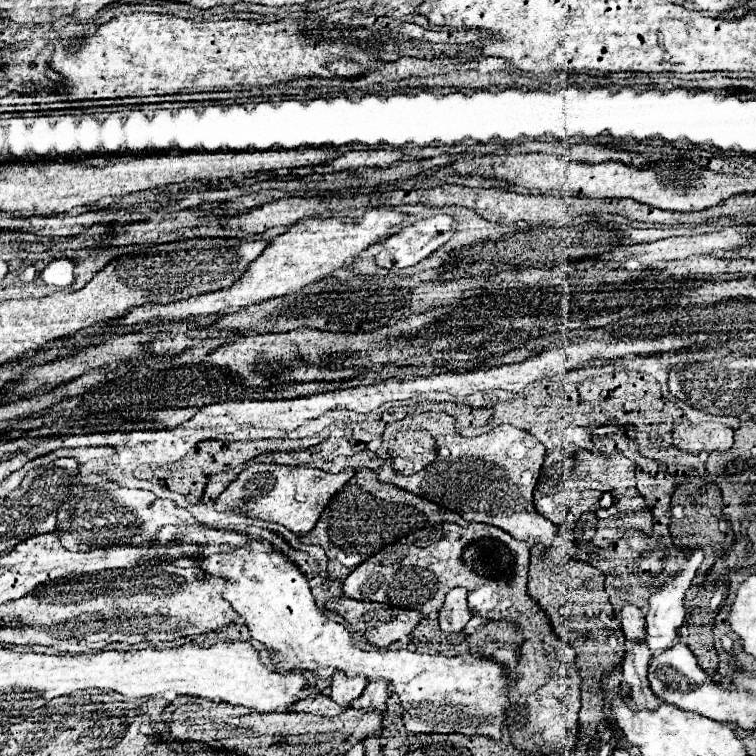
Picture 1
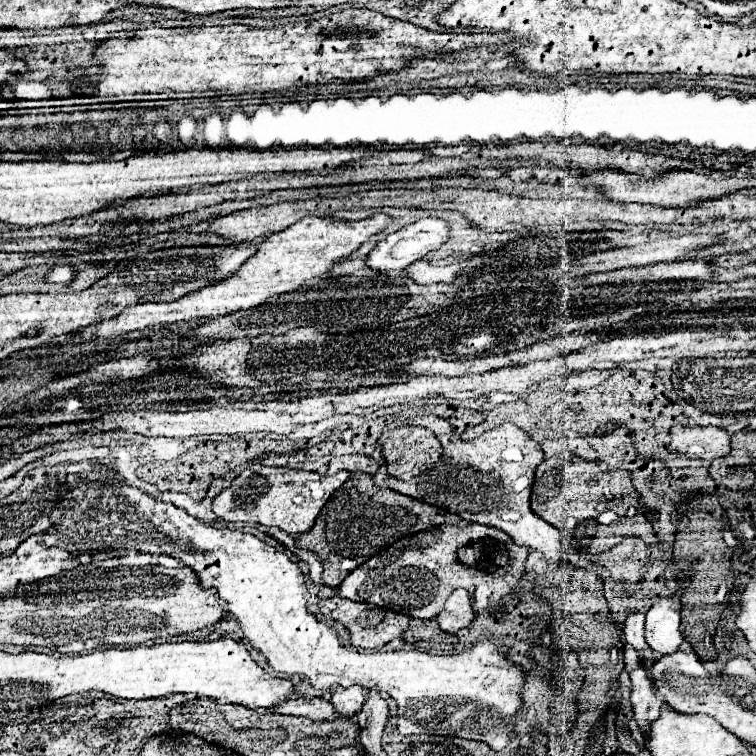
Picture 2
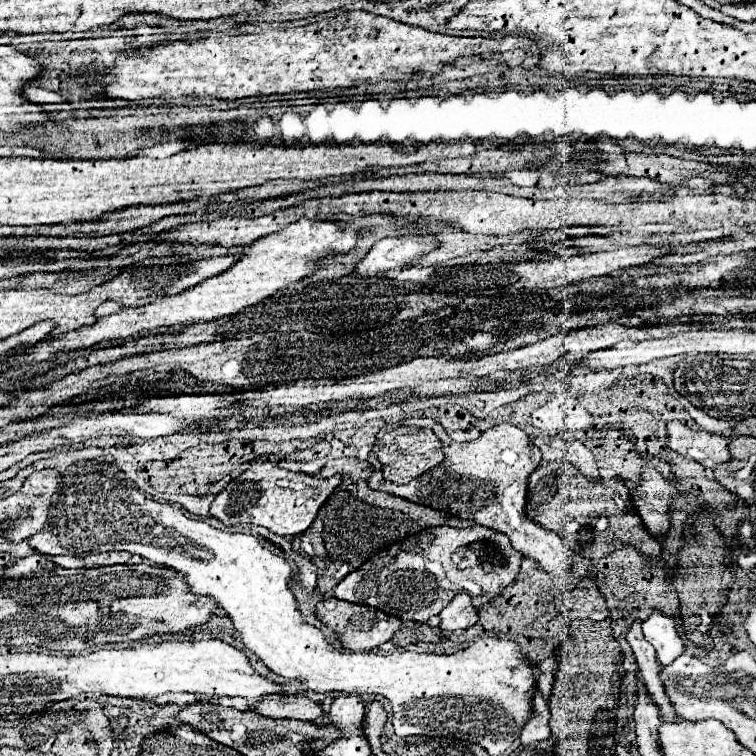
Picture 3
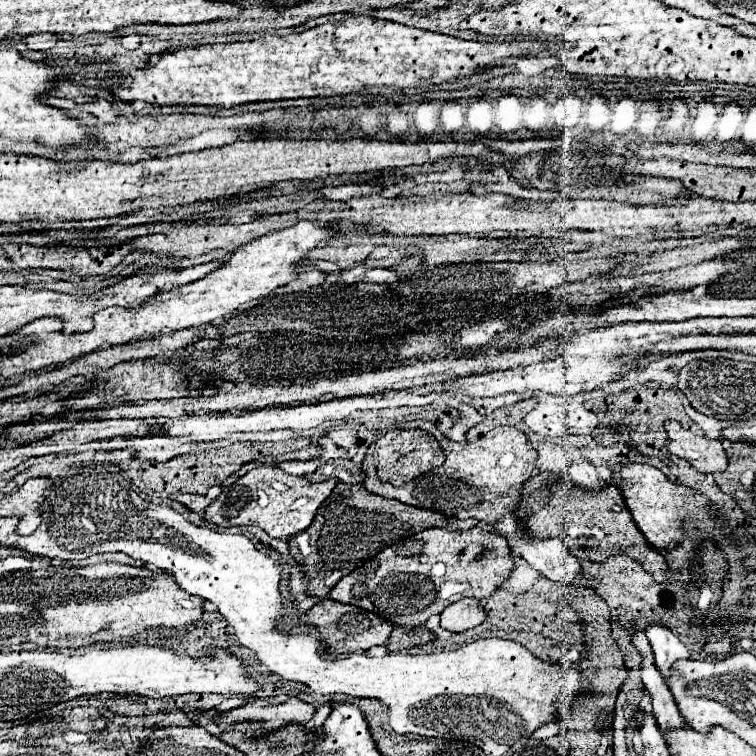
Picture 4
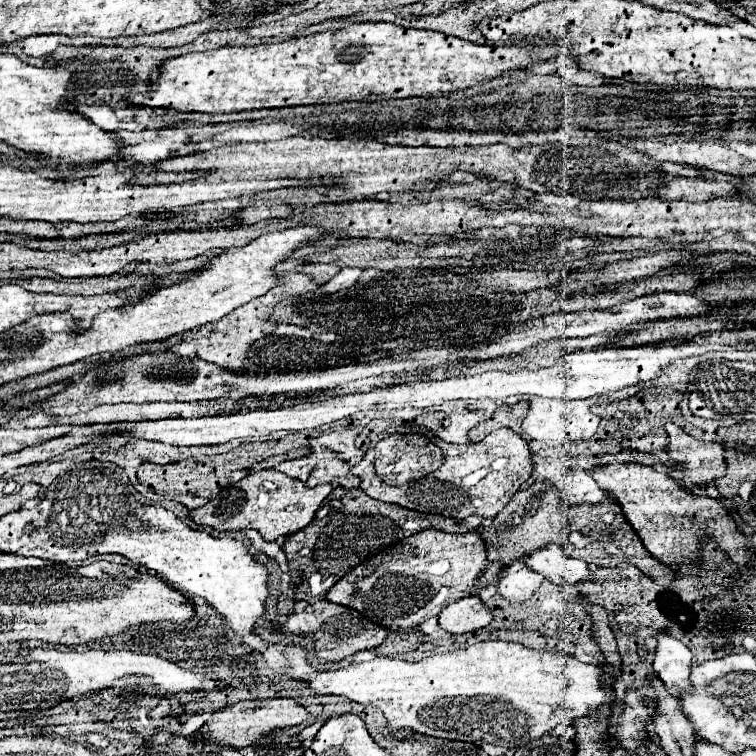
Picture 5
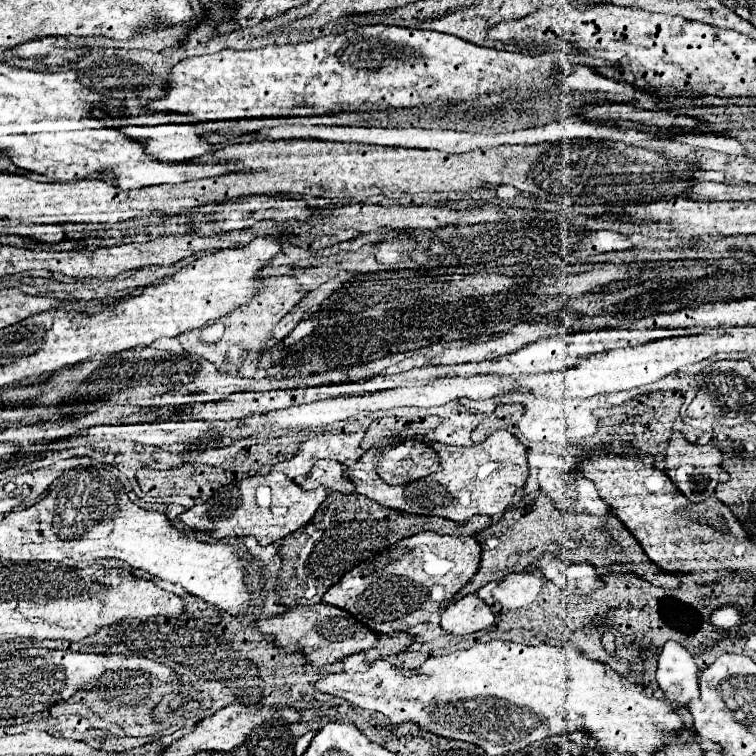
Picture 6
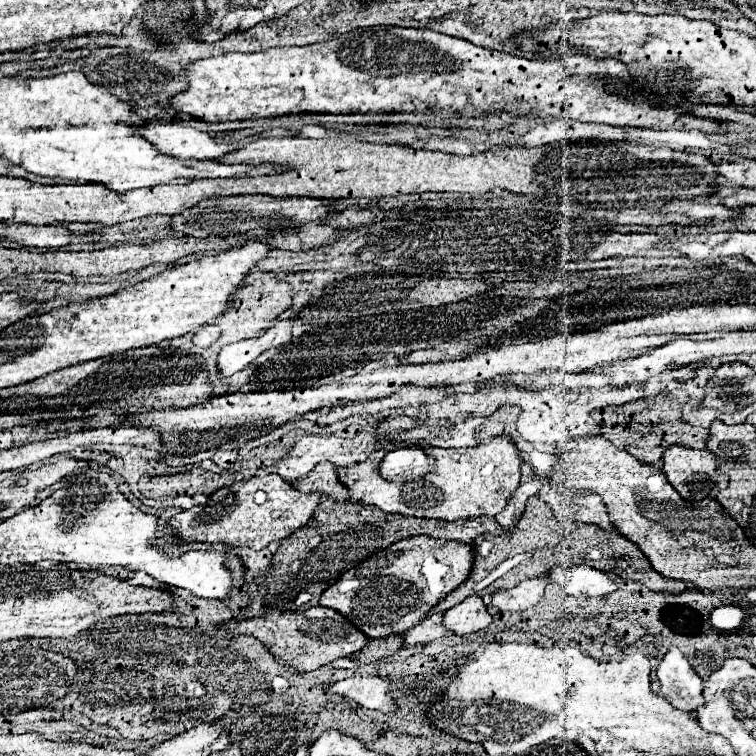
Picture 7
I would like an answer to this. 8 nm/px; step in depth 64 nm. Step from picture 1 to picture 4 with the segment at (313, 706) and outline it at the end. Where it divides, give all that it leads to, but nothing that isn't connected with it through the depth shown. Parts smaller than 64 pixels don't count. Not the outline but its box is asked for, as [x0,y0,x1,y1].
[218,696,314,732]

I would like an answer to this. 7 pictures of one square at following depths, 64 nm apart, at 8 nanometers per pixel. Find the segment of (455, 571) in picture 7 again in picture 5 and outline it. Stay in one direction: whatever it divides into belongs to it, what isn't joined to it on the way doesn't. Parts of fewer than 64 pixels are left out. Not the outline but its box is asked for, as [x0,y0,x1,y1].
[324,530,502,630]

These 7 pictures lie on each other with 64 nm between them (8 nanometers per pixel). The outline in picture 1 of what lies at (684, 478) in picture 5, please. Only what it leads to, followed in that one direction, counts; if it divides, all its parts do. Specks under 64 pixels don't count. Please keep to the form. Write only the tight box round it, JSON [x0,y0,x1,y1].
[674,422,734,454]

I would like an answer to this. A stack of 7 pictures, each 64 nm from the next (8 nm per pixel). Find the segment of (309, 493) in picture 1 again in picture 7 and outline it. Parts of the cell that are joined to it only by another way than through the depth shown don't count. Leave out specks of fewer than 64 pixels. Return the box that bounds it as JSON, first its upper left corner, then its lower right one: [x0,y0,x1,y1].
[168,474,320,550]

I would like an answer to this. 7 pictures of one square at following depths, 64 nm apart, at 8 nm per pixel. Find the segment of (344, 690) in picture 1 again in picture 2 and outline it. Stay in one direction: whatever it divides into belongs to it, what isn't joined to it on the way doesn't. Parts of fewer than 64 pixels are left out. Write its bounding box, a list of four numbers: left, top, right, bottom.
[330,686,366,718]

